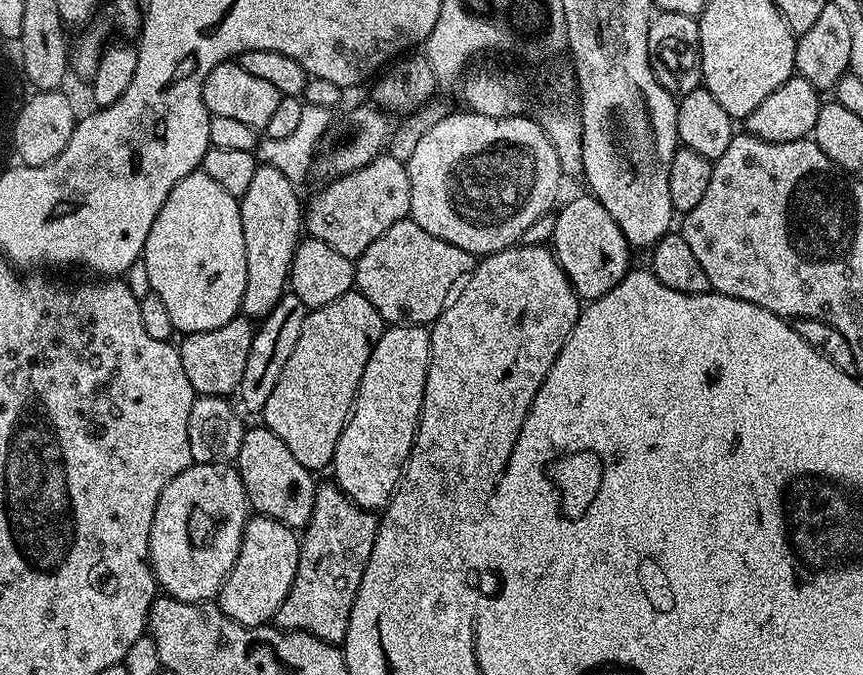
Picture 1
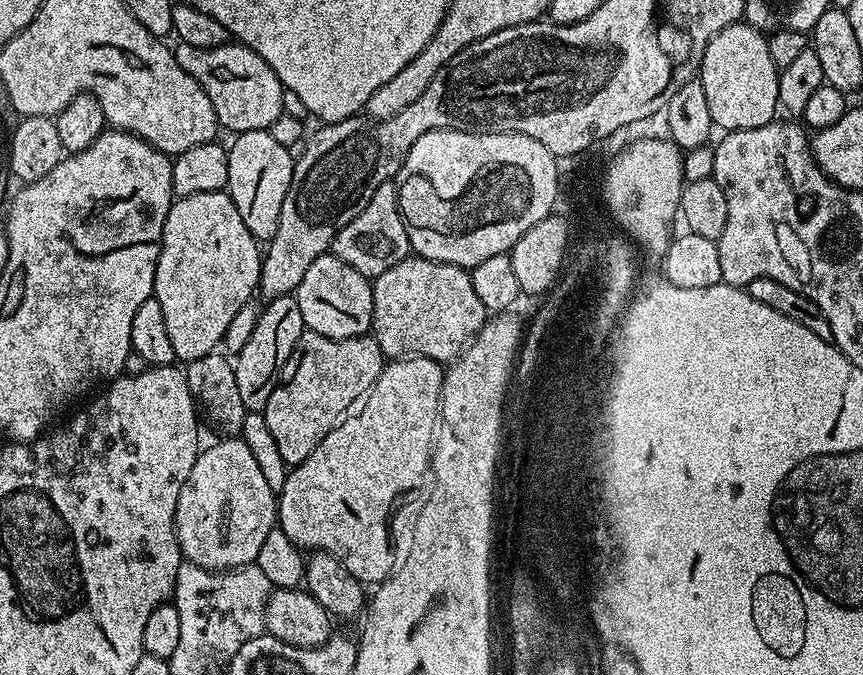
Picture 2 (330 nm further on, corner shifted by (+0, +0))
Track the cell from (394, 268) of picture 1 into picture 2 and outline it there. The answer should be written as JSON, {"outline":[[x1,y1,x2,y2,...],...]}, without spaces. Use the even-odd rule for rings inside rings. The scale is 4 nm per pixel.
{"outline":[[409,255,407,260,390,266,386,274,375,277,372,285,372,326,378,346,385,357,403,358,425,356,431,360,451,362,464,351,472,337,480,331,486,319,486,309,474,291,472,273,469,269,437,260,426,260,422,256]]}

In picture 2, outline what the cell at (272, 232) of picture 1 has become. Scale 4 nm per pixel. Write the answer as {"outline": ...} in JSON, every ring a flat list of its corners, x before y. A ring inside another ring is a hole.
{"outline":[[266,130,241,132,231,145,227,145,228,154,228,197,238,206,246,230,250,230,253,240,267,242,274,238,278,230,278,218,282,218,282,202,286,190,290,190,293,162,287,147,281,146]]}

